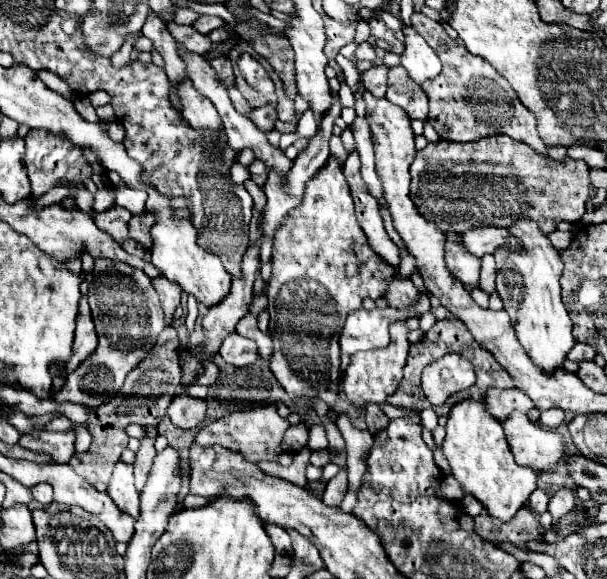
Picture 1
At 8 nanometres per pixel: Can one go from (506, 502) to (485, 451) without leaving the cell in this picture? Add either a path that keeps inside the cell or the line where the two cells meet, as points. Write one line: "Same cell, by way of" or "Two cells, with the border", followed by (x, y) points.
Same cell, by way of (497, 495)

